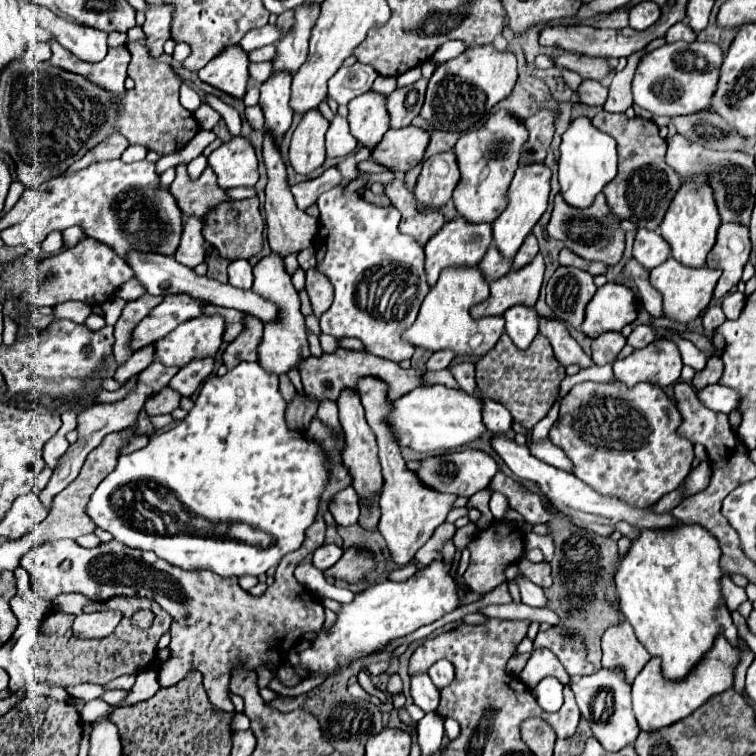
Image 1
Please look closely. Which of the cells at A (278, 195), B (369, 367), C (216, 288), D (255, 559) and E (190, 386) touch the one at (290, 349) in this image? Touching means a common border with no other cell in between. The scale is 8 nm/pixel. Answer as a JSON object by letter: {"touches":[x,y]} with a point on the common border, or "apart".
{"A":{"touches":[277,253]},"B":{"touches":[303,360]},"C":{"touches":[272,302]},"D":{"touches":[267,370]},"E":"apart"}

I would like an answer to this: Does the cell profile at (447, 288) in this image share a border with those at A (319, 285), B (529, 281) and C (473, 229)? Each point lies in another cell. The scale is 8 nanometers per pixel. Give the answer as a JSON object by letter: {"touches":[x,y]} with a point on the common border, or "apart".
{"A":"apart","B":{"touches":[481,302]},"C":{"touches":[451,267]}}

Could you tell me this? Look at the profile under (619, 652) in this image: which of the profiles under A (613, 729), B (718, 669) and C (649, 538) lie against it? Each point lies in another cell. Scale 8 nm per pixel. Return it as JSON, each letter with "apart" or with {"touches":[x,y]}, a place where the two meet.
{"A":{"touches":[621,671]},"B":{"touches":[640,671]},"C":{"touches":[638,639]}}

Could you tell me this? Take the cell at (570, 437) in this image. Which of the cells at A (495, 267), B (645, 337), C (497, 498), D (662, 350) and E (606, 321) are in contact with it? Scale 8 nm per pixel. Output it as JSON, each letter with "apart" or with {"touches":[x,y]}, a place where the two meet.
{"A":"apart","B":"apart","C":"apart","D":{"touches":[637,384]},"E":"apart"}

